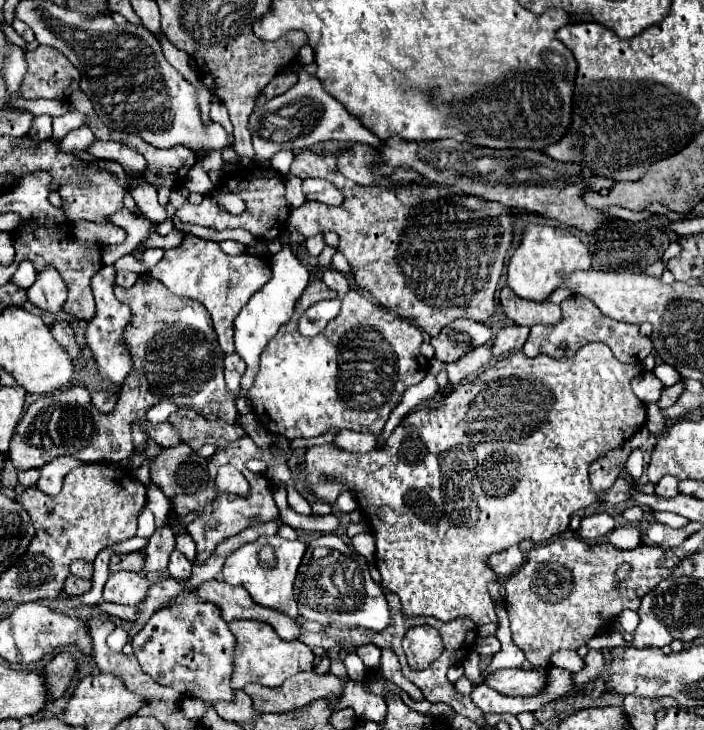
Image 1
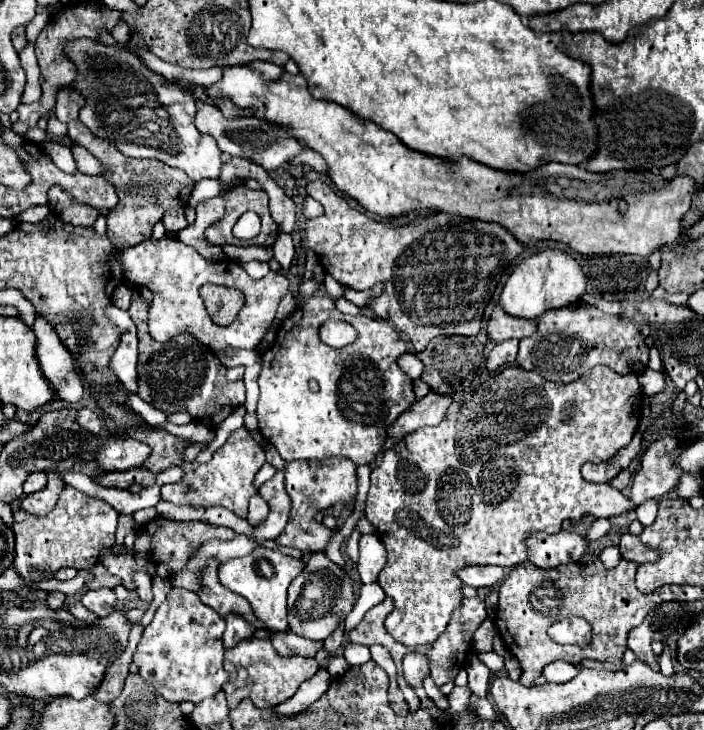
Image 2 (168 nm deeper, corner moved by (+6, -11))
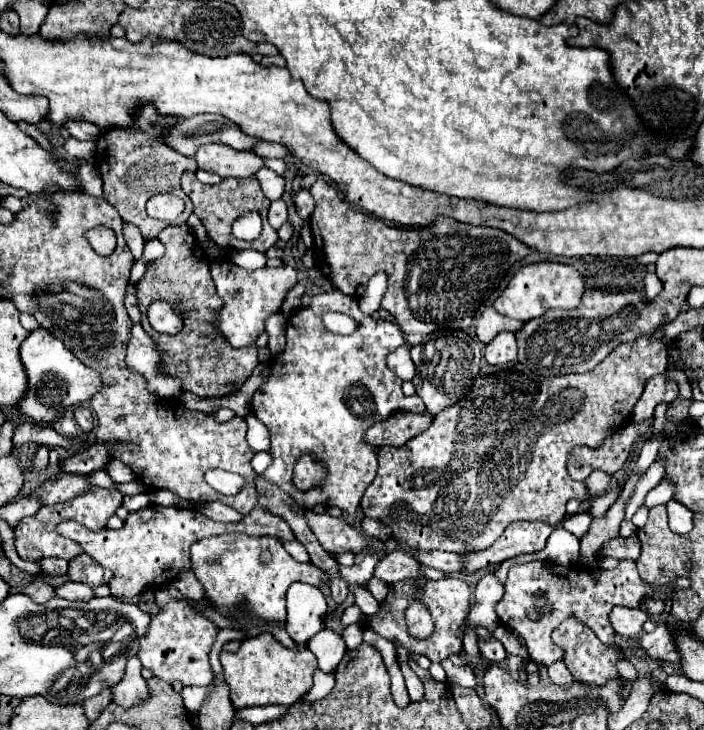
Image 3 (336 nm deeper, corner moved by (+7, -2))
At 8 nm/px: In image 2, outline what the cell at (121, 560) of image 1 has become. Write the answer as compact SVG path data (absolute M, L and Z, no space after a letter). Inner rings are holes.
M96 564L92 568L92 572L94 572L94 580L88 584L88 588L114 588L114 586L122 584L122 580L118 576L110 574L102 564Z

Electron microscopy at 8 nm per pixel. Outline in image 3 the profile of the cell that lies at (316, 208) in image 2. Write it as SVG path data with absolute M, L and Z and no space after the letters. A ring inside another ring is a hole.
M301 189L295 193L295 207L297 207L297 213L301 219L309 219L313 209L315 209L315 201L311 197L311 193L307 189Z

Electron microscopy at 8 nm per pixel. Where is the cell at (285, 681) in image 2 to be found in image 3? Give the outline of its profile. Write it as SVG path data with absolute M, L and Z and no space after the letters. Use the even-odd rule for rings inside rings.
M271 633L245 639L237 653L221 651L223 677L231 687L231 701L235 709L251 705L293 705L301 701L313 685L317 661L309 649L287 649Z

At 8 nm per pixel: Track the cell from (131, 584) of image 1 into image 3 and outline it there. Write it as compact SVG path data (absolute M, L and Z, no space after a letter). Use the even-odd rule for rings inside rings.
M67 581L59 587L55 587L55 597L69 599L69 601L89 601L93 597L93 587L85 587L83 583Z

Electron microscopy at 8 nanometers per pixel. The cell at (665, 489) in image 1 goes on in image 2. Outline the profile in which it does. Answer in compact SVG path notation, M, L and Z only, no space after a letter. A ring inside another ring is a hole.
M652 498L650 502L644 502L644 504L640 504L640 506L636 508L636 516L638 516L638 520L640 520L644 526L654 524L656 514L658 514L658 500L654 500L654 498Z

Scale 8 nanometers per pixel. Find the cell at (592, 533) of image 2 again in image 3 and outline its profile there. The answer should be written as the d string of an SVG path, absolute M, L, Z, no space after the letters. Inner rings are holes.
M589 513L569 515L569 517L561 523L561 527L563 527L565 531L569 531L569 533L573 533L573 535L577 535L577 537L583 537L583 535L587 533L589 525L591 525L591 515L589 515Z

